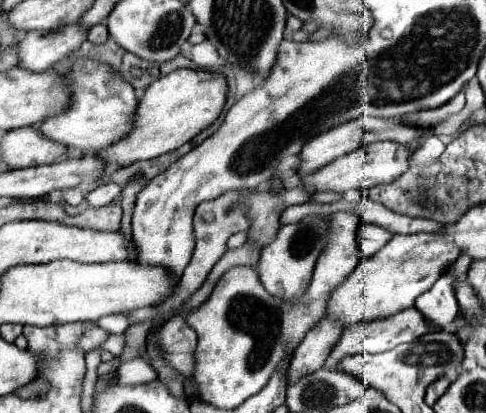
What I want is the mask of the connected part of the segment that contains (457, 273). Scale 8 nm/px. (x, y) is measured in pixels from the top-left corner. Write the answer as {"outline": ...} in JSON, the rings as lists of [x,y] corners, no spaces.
{"outline":[[[460,258],[442,278],[438,278],[438,282],[426,294],[422,294],[422,298],[418,298],[414,306],[438,326],[448,326],[460,312],[456,286],[466,280],[468,266],[470,258]]]}

